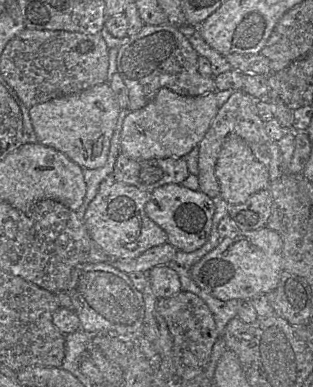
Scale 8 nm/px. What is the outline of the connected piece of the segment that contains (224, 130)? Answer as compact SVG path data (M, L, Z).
M236 90L229 99L218 109L204 138L198 144L198 181L199 190L214 198L220 194L220 184L216 177L216 164L222 145L229 134L242 137L250 146L255 157L262 162L269 172L271 182L280 178L285 172L281 163L278 141L272 139L265 128L265 121L260 117L257 109L259 99L243 90Z

